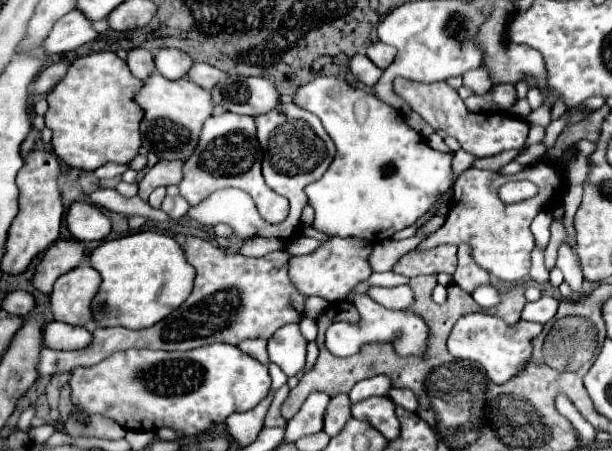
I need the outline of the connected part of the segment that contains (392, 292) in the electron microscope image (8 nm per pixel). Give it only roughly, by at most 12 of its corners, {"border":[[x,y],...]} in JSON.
{"border":[[409,286],[371,288],[369,296],[385,308],[409,310]]}

